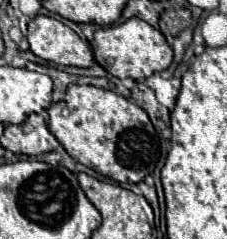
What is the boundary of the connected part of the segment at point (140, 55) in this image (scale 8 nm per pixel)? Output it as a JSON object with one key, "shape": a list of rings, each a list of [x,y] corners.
{"shape":[[[131,17],[119,25],[101,27],[99,31],[95,31],[91,45],[99,65],[119,79],[133,77],[135,81],[145,81],[153,73],[167,69],[173,61],[173,49],[165,41],[163,33],[137,17]]]}

